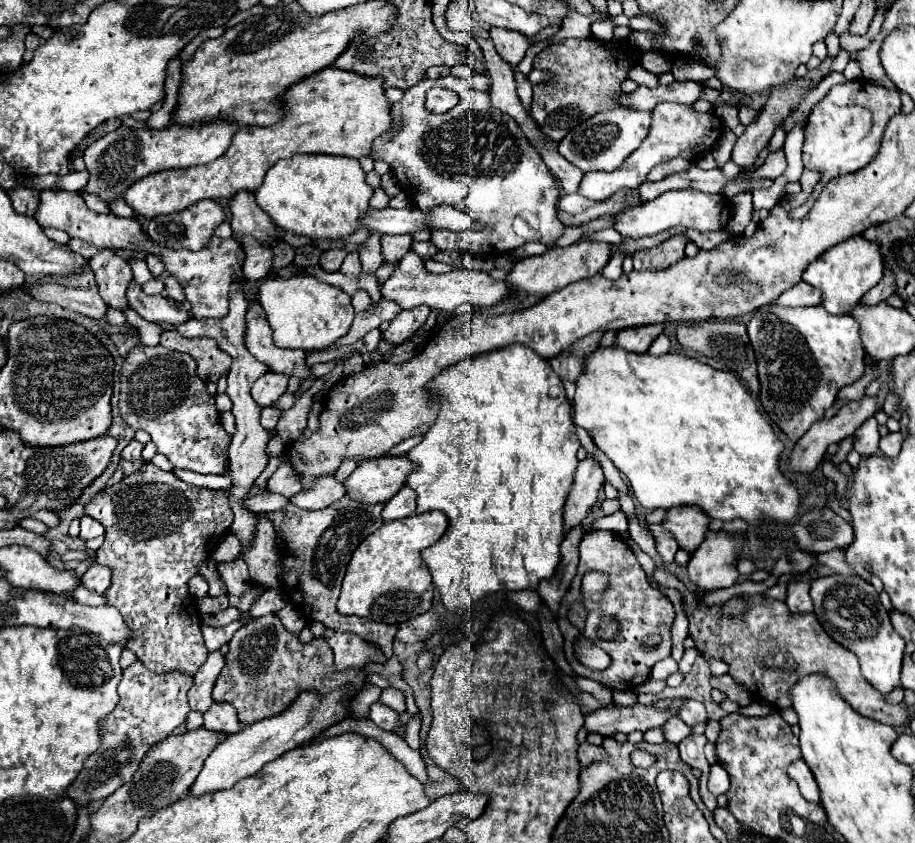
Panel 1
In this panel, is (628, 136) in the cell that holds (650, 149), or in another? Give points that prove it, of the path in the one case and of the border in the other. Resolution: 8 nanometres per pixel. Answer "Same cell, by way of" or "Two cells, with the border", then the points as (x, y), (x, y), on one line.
Two cells, with the border (585, 174), (588, 171), (612, 172), (619, 169), (620, 165), (638, 149), (642, 141), (648, 136), (652, 112)

